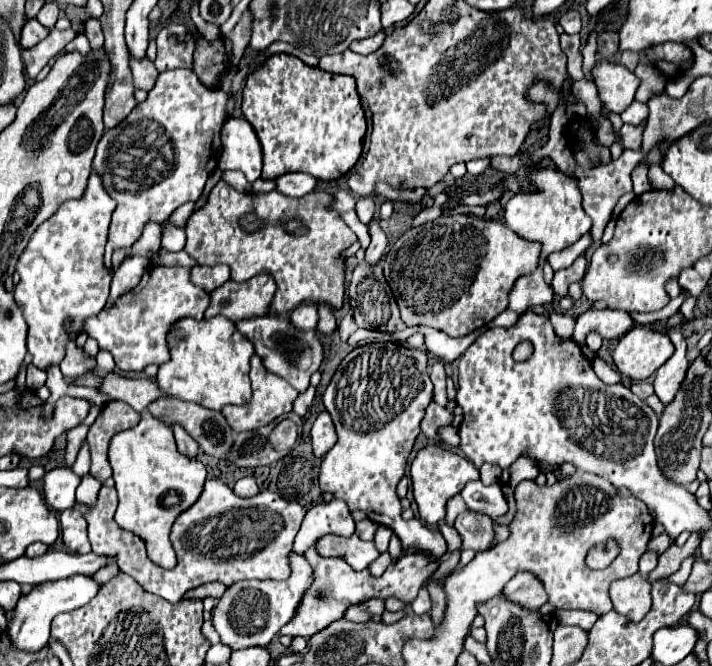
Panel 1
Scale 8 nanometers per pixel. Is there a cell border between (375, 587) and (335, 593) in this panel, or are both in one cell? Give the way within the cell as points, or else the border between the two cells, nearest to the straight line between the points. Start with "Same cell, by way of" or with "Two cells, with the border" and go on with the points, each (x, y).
Same cell, by way of (359, 580)

